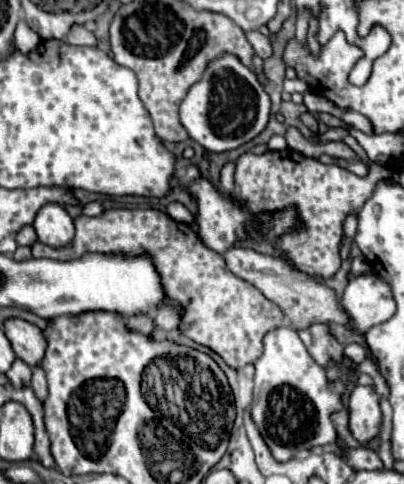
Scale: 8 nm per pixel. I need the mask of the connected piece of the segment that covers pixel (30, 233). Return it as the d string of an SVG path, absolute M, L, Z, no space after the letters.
M24 226L16 234L16 242L18 242L18 246L32 246L36 242L36 230L32 226Z

